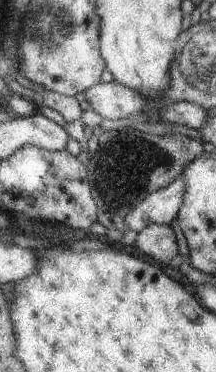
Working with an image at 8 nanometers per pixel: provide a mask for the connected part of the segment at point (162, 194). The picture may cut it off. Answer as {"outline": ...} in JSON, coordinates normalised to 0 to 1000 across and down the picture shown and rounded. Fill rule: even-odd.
{"outline":[[[829,470],[759,505],[685,519],[685,527],[569,586],[588,610],[634,626],[690,602],[782,605],[838,556],[852,503],[847,478]]]}

